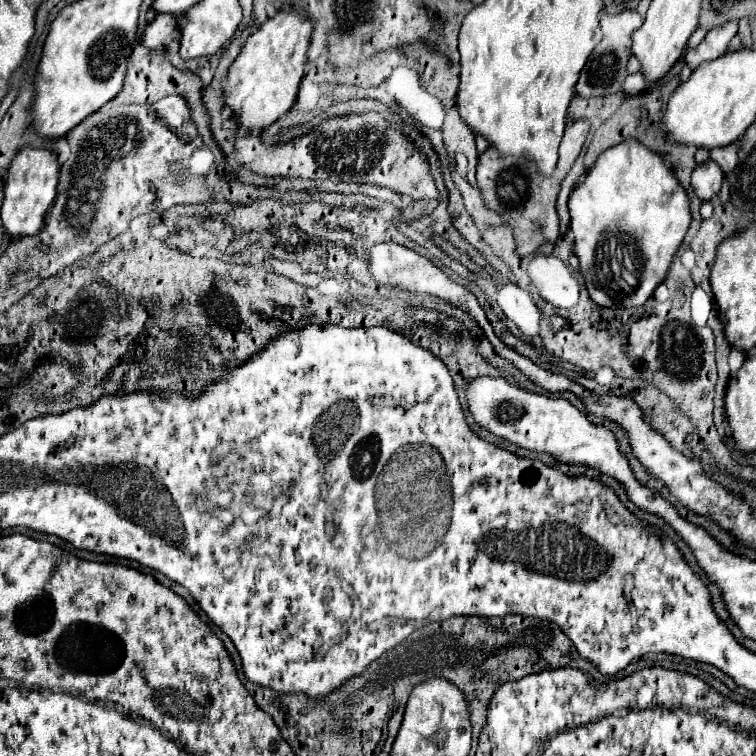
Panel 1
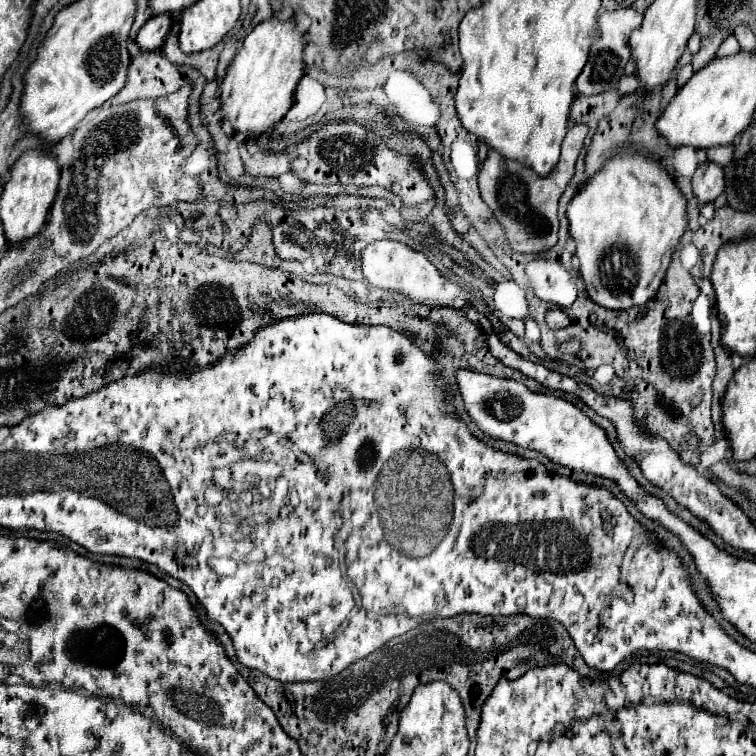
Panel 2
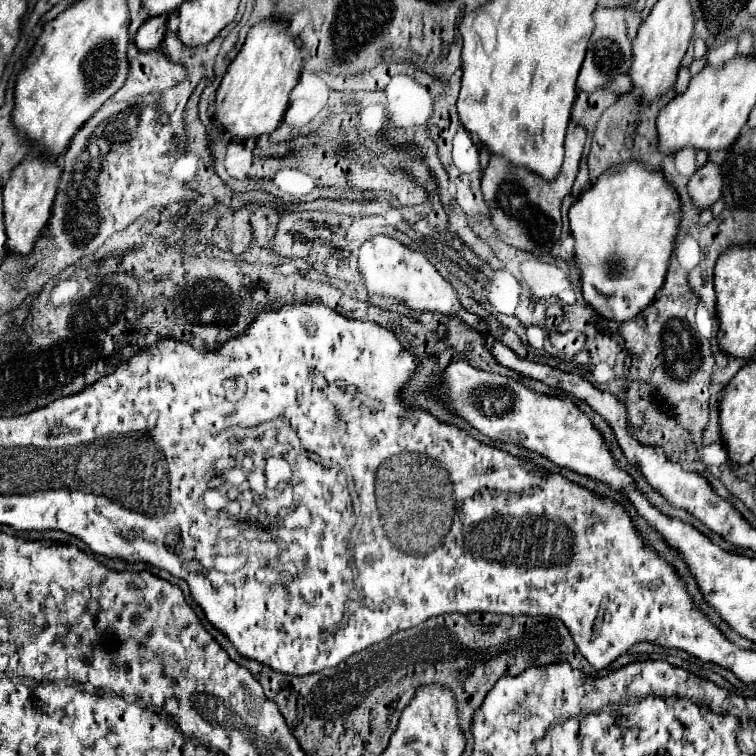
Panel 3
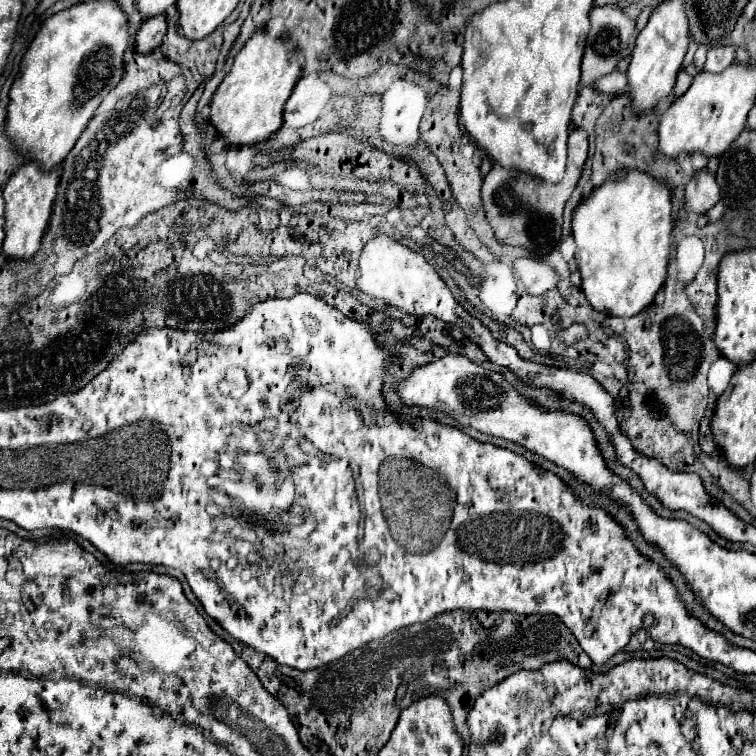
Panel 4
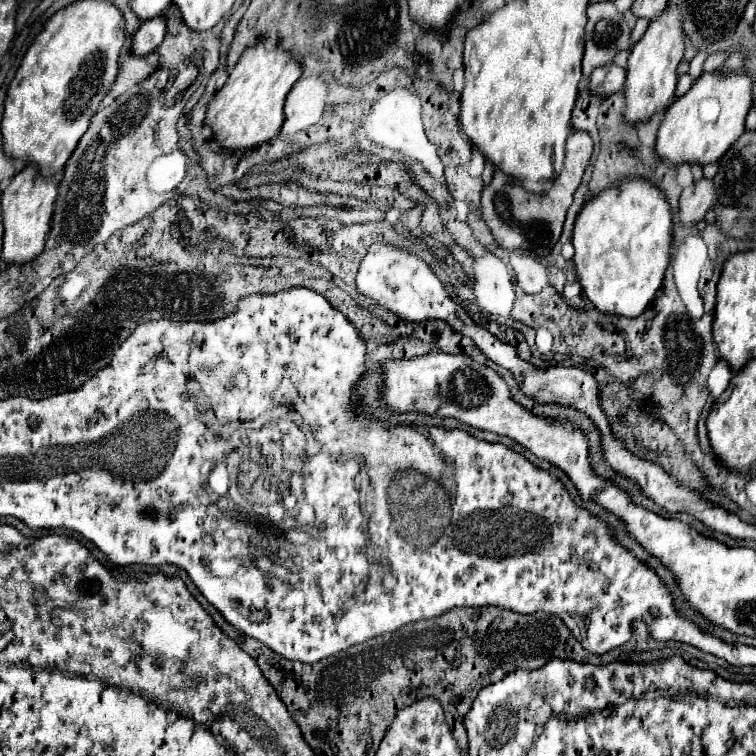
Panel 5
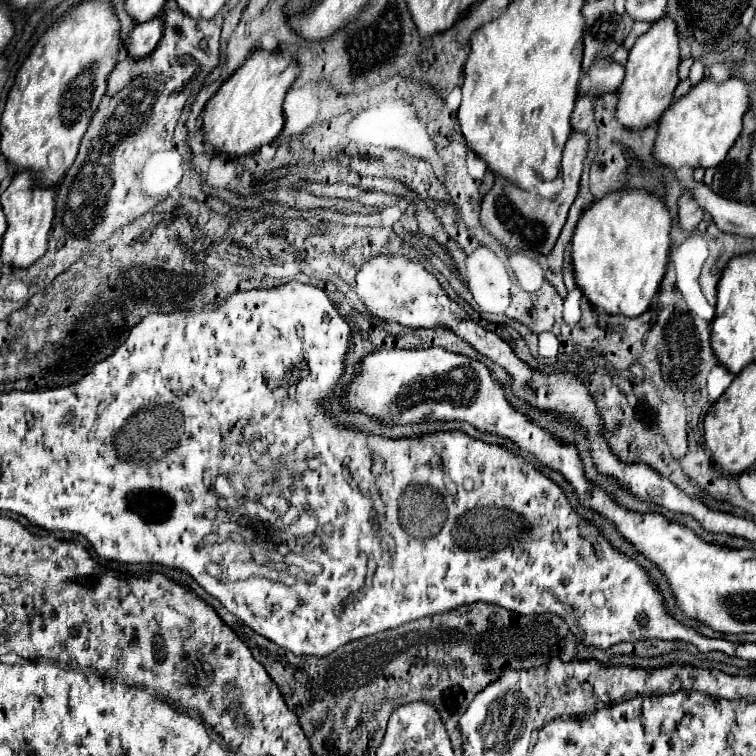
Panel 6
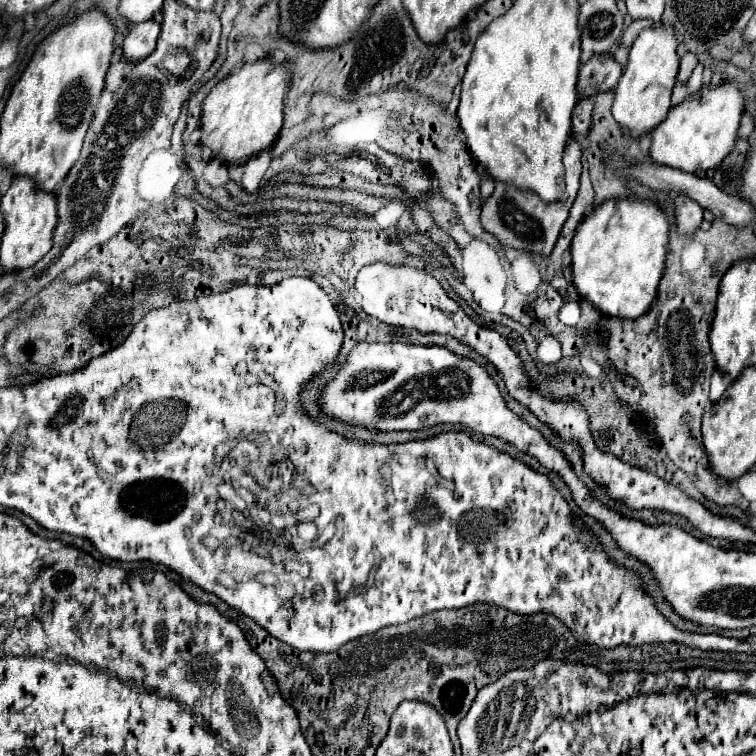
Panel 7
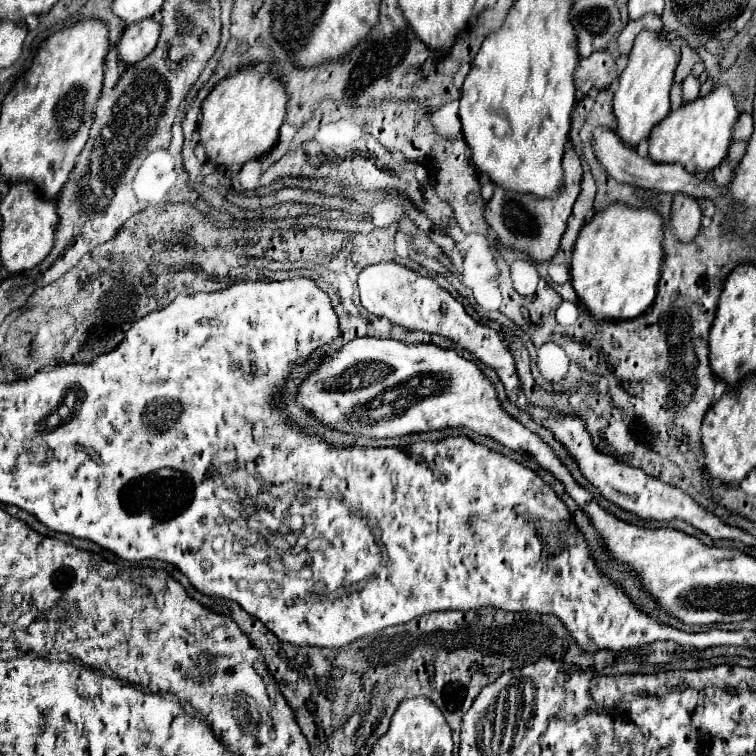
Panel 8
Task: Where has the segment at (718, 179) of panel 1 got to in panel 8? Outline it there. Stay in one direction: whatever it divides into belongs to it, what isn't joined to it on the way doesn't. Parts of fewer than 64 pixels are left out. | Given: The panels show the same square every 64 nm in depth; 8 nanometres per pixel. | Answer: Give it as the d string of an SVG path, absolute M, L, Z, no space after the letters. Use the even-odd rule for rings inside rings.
M674 194L670 222L672 222L672 234L680 242L692 242L696 238L700 220L702 220L702 212L698 202L692 196Z

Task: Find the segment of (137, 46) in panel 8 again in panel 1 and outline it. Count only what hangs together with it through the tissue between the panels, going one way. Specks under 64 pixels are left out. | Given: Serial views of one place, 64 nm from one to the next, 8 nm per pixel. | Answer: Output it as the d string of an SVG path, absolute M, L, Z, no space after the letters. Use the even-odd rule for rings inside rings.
M158 14L144 30L142 44L152 50L162 50L166 40L176 30L176 18L172 14Z

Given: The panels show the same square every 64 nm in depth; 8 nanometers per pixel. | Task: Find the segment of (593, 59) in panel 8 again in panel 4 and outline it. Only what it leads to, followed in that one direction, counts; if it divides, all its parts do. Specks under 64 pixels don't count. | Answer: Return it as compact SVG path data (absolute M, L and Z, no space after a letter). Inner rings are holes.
M612 72L610 76L602 76L600 80L596 80L594 88L604 94L616 96L616 94L624 94L628 90L628 80L626 80L624 72Z

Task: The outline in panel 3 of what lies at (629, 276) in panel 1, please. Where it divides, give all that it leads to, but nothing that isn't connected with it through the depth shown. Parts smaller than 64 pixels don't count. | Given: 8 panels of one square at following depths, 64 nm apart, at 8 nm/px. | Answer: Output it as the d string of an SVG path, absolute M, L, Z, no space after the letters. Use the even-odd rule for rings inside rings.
M624 162L604 172L570 208L576 264L582 272L584 300L604 318L630 320L662 288L674 238L680 226L680 200L668 180L638 162Z

